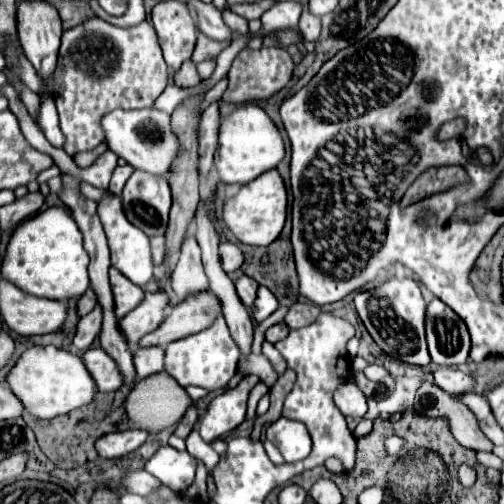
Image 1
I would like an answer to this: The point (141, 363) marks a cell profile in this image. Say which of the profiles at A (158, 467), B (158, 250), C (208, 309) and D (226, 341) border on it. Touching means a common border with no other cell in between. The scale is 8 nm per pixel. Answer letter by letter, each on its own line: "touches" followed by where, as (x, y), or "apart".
A: apart
B: apart
C: touches (150, 346)
D: touches (163, 359)

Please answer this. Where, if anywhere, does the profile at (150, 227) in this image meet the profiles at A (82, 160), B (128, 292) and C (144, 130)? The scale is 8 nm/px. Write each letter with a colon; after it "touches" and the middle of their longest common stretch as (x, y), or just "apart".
A: apart
B: apart
C: touches (150, 172)

